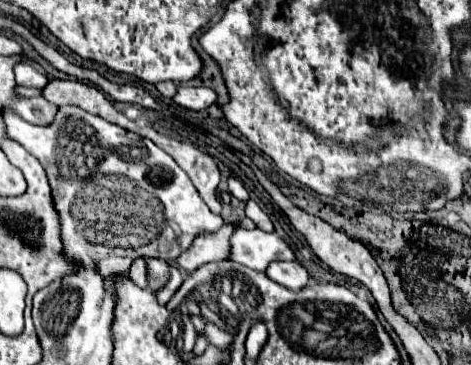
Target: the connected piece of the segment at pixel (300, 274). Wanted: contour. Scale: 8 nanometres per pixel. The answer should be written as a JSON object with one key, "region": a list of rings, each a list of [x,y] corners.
{"region":[[[275,261],[267,267],[265,273],[269,275],[271,281],[275,281],[287,289],[293,289],[293,291],[303,289],[309,281],[309,273],[297,261],[287,261],[287,263]]]}

